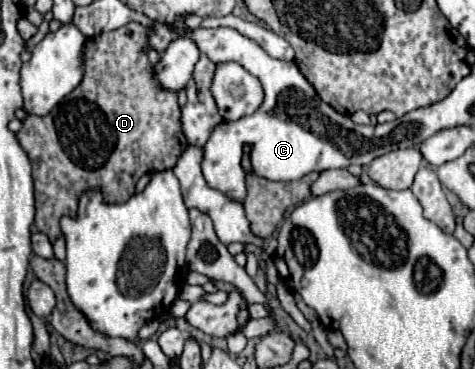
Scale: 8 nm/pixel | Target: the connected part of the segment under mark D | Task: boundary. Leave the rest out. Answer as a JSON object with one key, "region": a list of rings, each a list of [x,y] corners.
{"region":[[[128,23],[126,27],[90,39],[86,43],[86,73],[82,83],[46,117],[28,115],[24,119],[22,135],[18,131],[16,137],[18,141],[22,141],[20,145],[28,153],[32,163],[36,191],[34,227],[42,233],[46,233],[48,227],[50,241],[56,241],[56,237],[60,237],[62,233],[62,215],[76,215],[78,197],[86,189],[102,187],[106,203],[124,203],[130,199],[138,179],[144,173],[172,169],[188,147],[180,125],[180,105],[176,101],[176,93],[162,91],[154,85],[152,67],[146,57],[146,27],[142,27],[140,23]]]}

